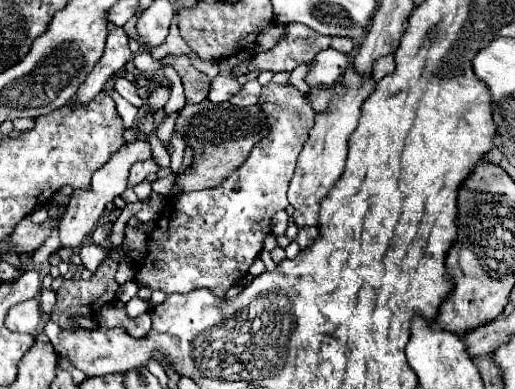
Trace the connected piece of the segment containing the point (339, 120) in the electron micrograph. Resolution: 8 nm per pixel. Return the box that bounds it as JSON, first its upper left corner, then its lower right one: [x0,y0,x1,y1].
[287,69,375,225]

